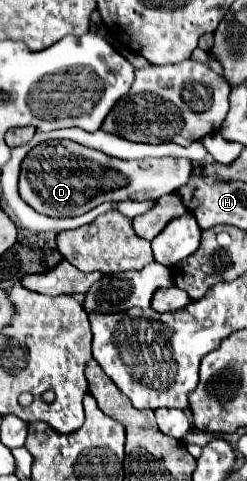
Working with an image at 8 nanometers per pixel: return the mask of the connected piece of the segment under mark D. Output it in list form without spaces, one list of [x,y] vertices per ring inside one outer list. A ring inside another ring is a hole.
[[[48,140],[34,146],[22,160],[20,198],[36,212],[52,218],[80,216],[102,202],[146,202],[172,194],[186,186],[192,176],[192,162],[186,158],[118,160],[72,140]]]

